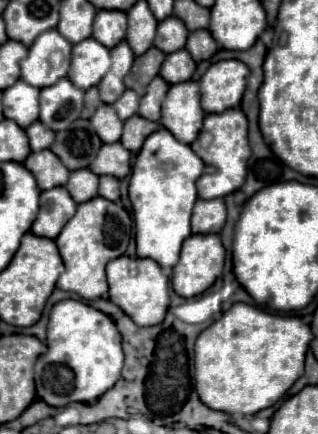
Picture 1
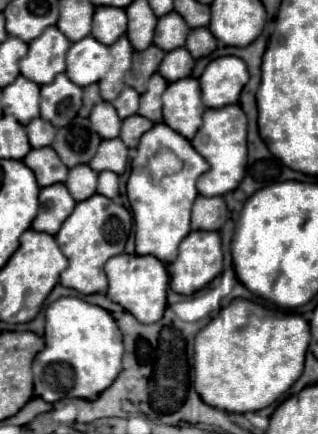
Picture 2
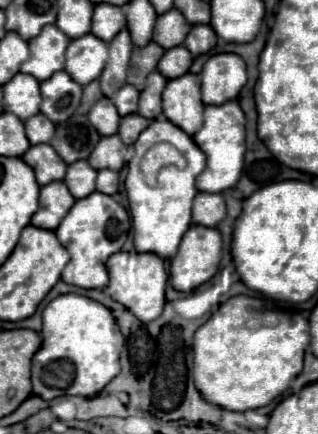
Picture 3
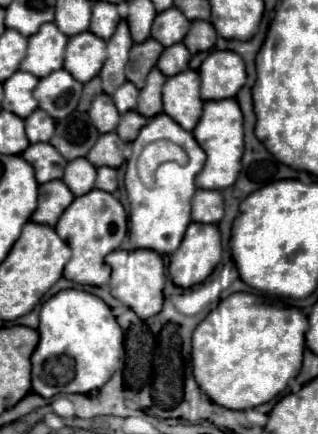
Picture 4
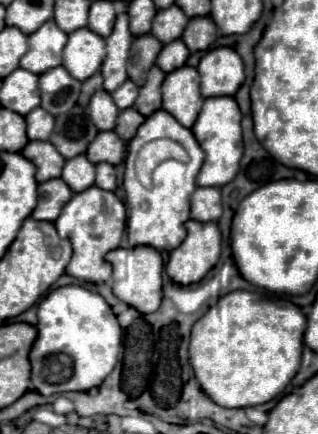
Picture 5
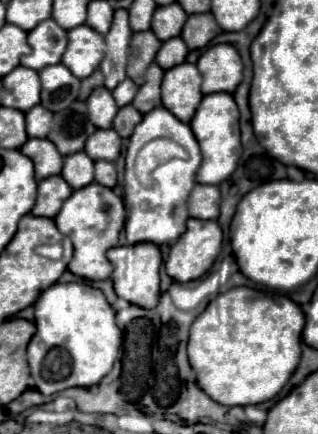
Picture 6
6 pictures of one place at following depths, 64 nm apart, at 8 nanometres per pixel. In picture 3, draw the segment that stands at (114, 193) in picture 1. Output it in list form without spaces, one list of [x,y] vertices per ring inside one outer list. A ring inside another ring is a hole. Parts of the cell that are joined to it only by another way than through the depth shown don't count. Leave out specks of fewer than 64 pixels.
[[[112,170],[98,172],[96,190],[98,190],[98,192],[104,192],[104,194],[108,194],[108,196],[116,194],[116,190],[118,190],[118,172],[112,172]]]

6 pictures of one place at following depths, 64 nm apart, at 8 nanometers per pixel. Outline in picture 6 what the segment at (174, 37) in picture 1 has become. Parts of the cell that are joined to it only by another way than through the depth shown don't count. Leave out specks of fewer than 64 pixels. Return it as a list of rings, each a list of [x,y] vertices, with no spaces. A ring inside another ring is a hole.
[[[172,2],[172,4],[164,6],[164,8],[156,8],[154,18],[152,18],[152,32],[162,42],[170,40],[174,36],[180,36],[186,18],[188,18],[186,12],[176,2]]]

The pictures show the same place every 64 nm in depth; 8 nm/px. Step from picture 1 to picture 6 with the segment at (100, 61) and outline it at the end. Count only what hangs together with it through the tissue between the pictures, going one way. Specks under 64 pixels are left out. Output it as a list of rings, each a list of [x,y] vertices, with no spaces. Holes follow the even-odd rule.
[[[86,24],[68,32],[68,46],[62,56],[62,64],[80,80],[88,78],[104,58],[104,36]]]

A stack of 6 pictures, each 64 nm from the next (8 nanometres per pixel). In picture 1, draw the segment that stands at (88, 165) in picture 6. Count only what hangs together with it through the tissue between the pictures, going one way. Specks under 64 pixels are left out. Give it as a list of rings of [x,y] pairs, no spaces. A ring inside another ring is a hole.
[[[82,168],[80,172],[70,174],[66,188],[76,204],[88,202],[98,194],[98,176],[92,174],[88,168]]]

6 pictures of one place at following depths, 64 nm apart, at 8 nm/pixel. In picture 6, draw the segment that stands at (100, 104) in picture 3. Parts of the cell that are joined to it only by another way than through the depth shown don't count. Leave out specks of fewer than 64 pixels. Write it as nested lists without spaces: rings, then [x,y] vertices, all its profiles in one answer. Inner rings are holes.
[[[104,86],[96,88],[86,104],[88,104],[88,118],[96,128],[112,128],[118,106],[112,100],[112,92],[108,88]]]

